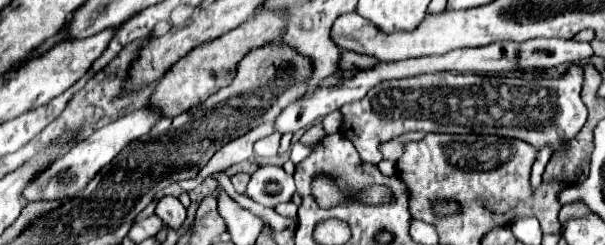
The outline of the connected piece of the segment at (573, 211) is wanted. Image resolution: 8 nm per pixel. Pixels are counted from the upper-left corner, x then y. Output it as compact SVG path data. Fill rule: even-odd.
M574 201L566 205L566 211L560 211L560 221L564 223L568 217L578 217L582 213L588 213L588 207L584 205L584 201Z

